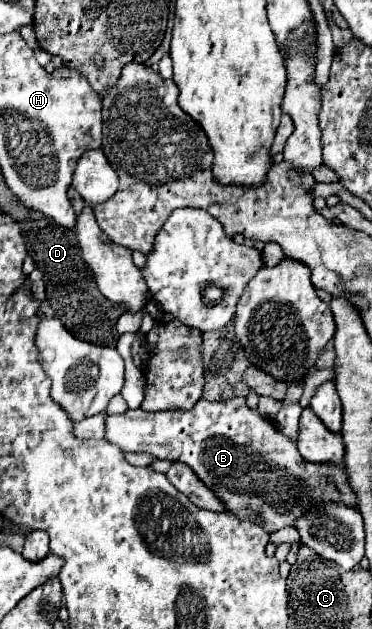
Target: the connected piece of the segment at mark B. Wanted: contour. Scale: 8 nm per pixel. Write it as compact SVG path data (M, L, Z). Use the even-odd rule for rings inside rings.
M234 397L222 403L210 403L210 401L198 401L190 411L162 411L162 413L148 413L142 409L126 411L124 415L108 415L106 417L106 439L114 445L118 445L124 453L150 453L156 459L168 459L168 461L182 461L186 463L234 513L238 519L244 521L256 521L258 517L264 521L264 529L278 531L286 525L292 525L304 511L310 507L318 507L324 503L346 503L356 505L356 495L352 487L348 485L348 477L342 465L318 465L308 463L298 453L296 445L284 437L272 421L264 419L258 411L252 411L246 407L242 397Z

